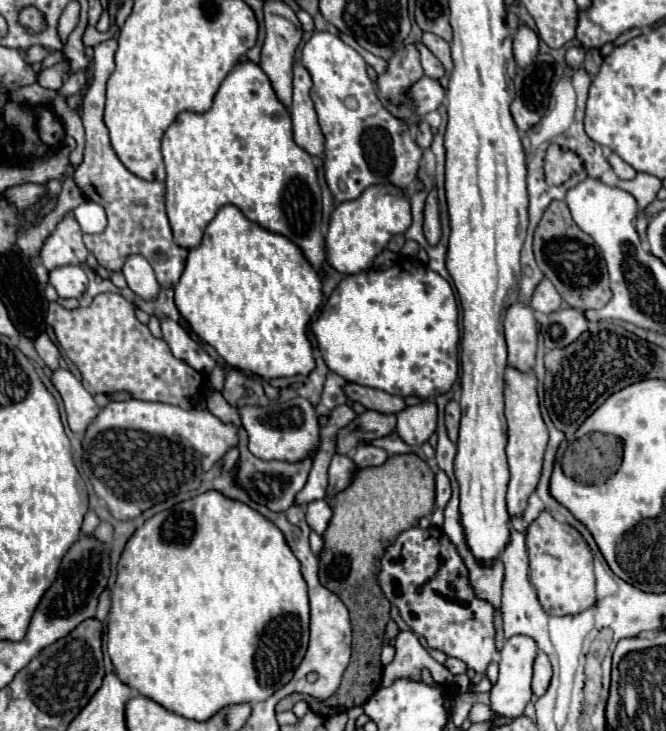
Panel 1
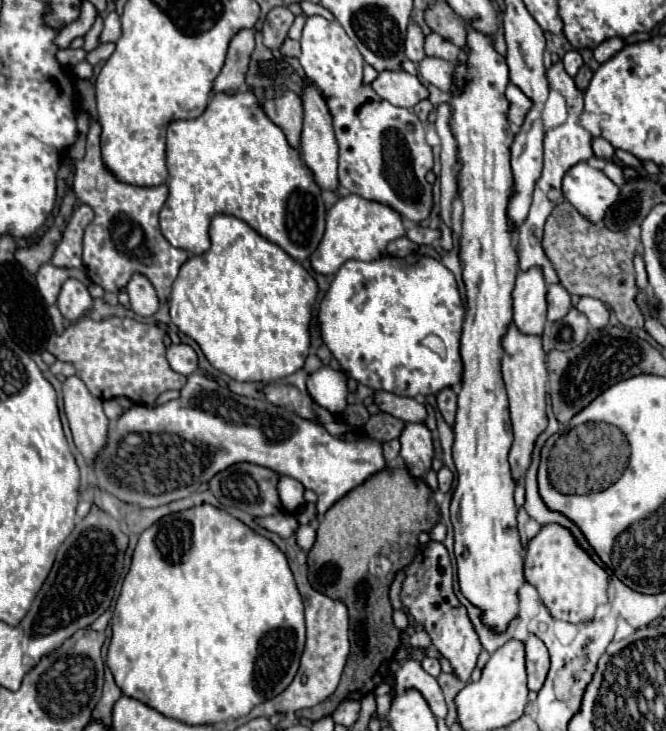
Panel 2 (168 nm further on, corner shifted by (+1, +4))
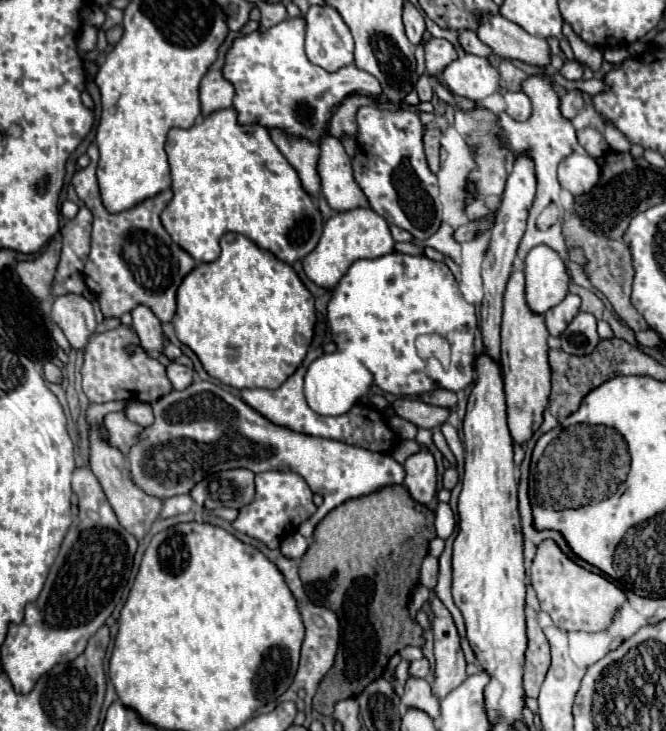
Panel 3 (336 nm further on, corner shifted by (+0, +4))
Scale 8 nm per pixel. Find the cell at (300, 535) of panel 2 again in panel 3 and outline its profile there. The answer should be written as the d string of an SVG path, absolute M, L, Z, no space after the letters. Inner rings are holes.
M293 532L293 534L289 534L289 536L285 538L285 542L281 542L281 552L283 552L287 558L299 560L299 558L305 554L307 546L309 546L307 540L305 540L299 532Z

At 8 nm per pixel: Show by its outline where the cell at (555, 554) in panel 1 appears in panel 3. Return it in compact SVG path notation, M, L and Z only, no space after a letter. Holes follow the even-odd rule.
M545 540L537 546L529 578L537 592L541 608L553 618L555 626L561 630L601 632L611 624L611 618L621 602L627 600L625 594L611 580L575 564L569 556L561 552L561 548L553 540Z

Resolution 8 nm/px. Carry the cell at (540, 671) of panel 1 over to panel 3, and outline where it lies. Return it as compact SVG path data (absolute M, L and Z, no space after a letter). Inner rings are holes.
M527 606L525 614L527 614L527 650L525 650L525 664L523 664L523 690L527 696L537 698L543 678L551 664L549 642L537 624L535 610Z

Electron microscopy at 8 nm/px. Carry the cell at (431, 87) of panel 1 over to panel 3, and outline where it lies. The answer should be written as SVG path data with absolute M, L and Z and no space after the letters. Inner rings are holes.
M289 18L265 32L253 32L235 40L223 66L223 76L235 86L233 108L239 112L241 124L261 124L265 128L281 128L287 134L309 138L319 142L327 132L327 124L333 114L333 106L339 104L353 90L379 96L381 82L359 70L357 66L345 66L335 74L311 64L303 50L305 20Z

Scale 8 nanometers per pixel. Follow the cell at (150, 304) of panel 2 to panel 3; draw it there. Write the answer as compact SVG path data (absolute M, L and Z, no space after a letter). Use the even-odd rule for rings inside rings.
M135 306L133 314L133 328L141 338L141 346L151 354L159 356L163 352L163 330L159 318L149 310L149 306Z

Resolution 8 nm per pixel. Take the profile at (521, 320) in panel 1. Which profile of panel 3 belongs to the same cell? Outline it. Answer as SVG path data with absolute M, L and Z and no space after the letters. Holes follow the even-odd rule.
M535 246L525 258L525 298L535 314L545 314L567 296L565 264L547 246Z

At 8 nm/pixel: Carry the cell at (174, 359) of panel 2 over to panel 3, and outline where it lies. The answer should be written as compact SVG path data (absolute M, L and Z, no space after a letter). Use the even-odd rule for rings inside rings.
M169 362L167 376L169 376L169 380L171 380L175 390L183 390L193 382L193 370L183 366L183 364L179 364L179 362Z

